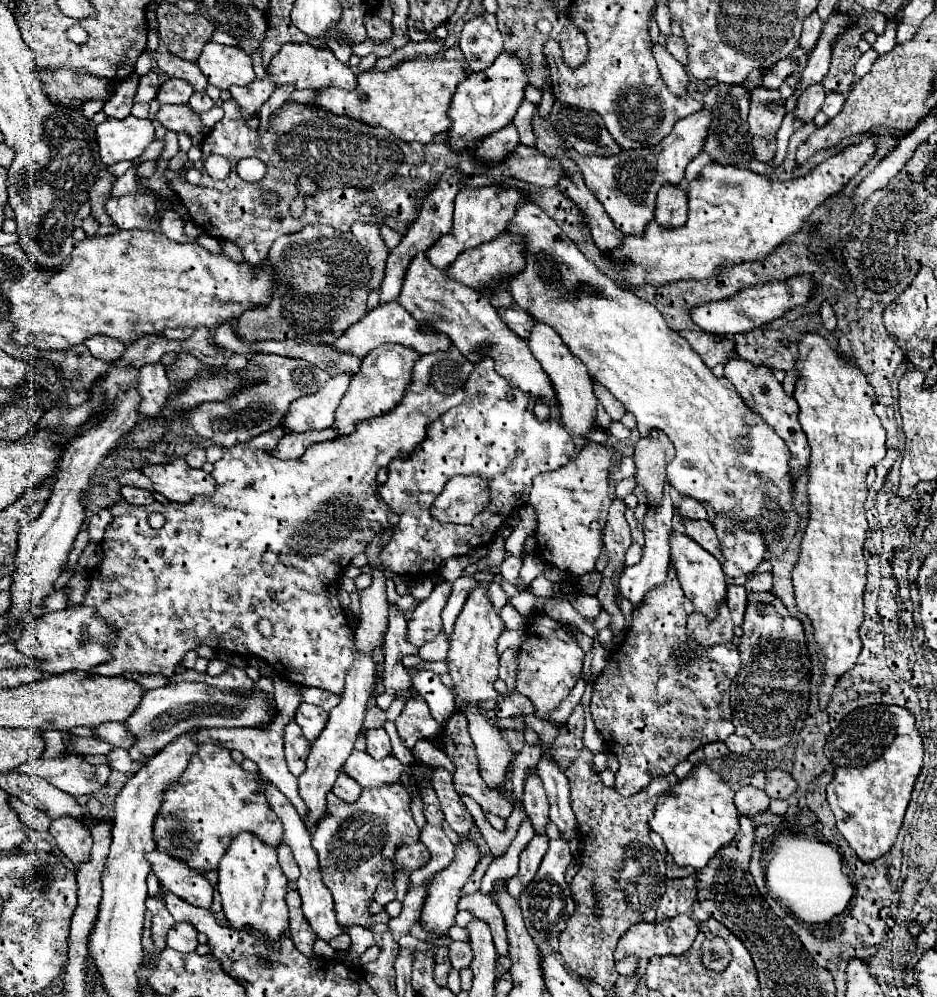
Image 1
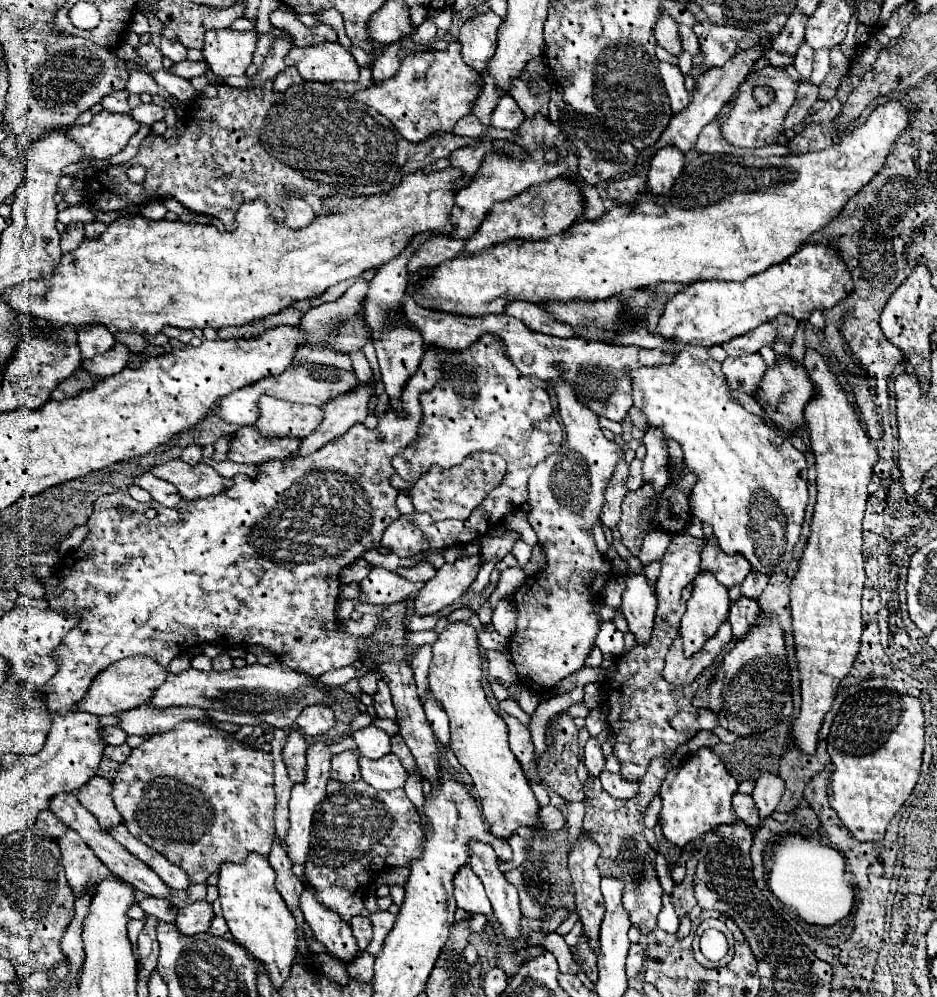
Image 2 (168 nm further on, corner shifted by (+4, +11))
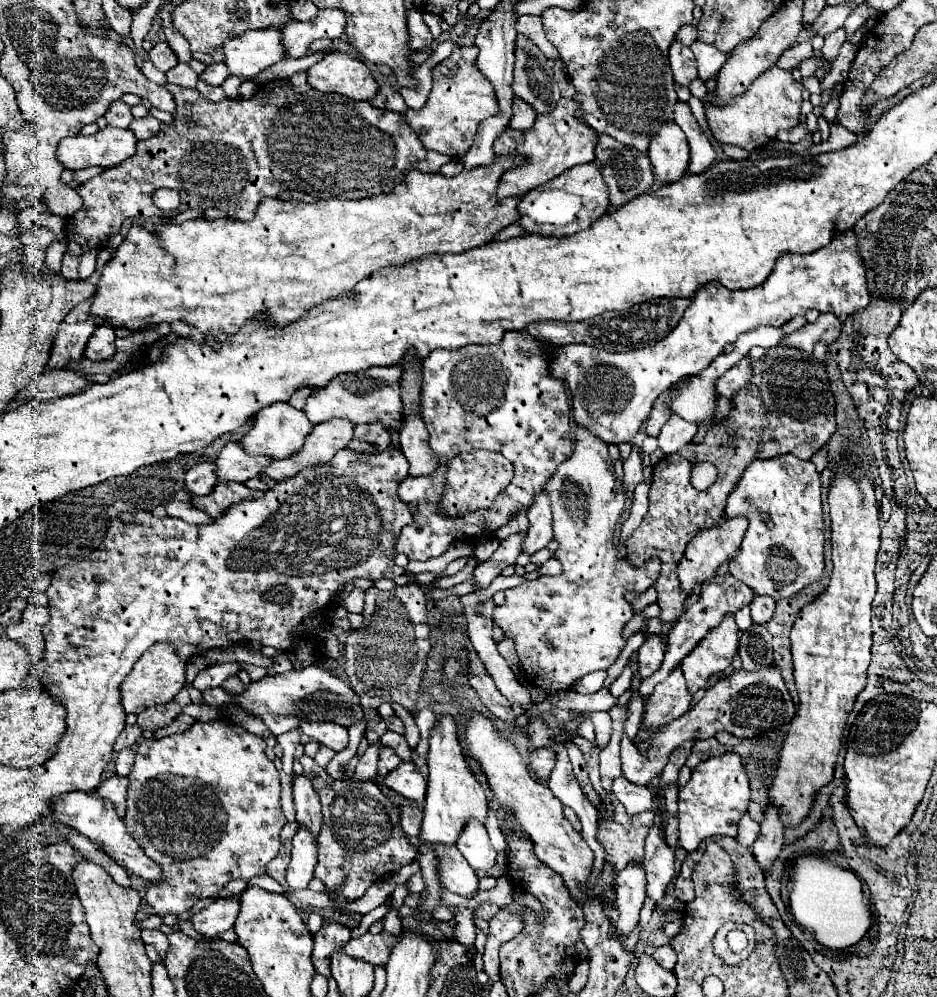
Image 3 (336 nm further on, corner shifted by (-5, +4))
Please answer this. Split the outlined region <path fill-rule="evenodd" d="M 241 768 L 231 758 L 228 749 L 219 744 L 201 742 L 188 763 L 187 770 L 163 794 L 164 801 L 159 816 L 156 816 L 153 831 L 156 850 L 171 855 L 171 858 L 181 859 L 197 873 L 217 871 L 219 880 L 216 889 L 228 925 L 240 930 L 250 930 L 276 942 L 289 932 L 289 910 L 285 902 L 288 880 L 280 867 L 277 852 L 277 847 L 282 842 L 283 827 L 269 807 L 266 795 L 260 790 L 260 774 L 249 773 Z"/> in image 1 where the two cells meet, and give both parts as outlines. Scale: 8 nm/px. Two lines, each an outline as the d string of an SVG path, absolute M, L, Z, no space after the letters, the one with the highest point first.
M201 742L199 749L188 763L175 785L169 787L163 794L163 804L159 816L156 816L154 831L156 850L171 855L171 858L181 859L191 870L206 873L217 870L219 860L228 849L231 840L242 832L250 831L257 835L268 846L278 847L282 842L283 827L279 818L269 807L266 795L260 790L258 778L260 774L249 773L241 769L240 764L231 758L230 751L219 744Z
M250 831L242 832L231 840L215 871L219 876L216 889L228 925L250 930L271 942L288 934L289 910L285 902L288 880L280 867L277 847L268 846Z

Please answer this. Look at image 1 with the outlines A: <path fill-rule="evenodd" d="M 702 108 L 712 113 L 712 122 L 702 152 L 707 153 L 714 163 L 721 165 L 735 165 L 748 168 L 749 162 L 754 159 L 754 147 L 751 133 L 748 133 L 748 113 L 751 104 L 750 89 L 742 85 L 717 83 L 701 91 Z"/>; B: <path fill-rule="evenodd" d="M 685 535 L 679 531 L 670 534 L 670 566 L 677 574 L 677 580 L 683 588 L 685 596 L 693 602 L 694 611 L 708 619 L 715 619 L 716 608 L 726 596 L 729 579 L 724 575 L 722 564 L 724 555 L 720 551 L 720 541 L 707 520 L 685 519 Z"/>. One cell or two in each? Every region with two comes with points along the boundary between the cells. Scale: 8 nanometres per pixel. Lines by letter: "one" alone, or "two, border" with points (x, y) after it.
A: one
B: two, border (685, 534), (708, 550), (721, 564)

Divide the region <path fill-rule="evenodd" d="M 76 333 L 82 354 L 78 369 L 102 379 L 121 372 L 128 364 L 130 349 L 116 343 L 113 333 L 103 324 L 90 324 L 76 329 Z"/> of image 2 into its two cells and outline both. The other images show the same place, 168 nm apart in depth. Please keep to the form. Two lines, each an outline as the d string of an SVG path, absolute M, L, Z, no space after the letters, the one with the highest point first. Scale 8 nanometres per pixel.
M90 324L90 327L76 329L76 333L82 359L103 355L116 344L113 333L103 327L103 324Z
M116 343L111 351L104 352L103 355L97 355L92 359L82 359L78 369L88 372L91 376L96 376L100 379L108 378L118 372L128 364L128 358L132 353L124 344Z

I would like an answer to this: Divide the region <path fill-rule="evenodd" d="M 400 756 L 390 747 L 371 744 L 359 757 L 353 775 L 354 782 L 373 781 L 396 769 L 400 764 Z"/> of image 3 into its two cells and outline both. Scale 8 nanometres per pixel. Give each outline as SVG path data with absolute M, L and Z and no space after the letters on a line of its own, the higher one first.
M369 745L366 752L359 757L353 775L349 778L354 782L373 781L378 779L377 763L379 760L379 745Z
M379 745L379 760L377 763L378 777L382 777L396 769L400 762L400 756L393 749Z

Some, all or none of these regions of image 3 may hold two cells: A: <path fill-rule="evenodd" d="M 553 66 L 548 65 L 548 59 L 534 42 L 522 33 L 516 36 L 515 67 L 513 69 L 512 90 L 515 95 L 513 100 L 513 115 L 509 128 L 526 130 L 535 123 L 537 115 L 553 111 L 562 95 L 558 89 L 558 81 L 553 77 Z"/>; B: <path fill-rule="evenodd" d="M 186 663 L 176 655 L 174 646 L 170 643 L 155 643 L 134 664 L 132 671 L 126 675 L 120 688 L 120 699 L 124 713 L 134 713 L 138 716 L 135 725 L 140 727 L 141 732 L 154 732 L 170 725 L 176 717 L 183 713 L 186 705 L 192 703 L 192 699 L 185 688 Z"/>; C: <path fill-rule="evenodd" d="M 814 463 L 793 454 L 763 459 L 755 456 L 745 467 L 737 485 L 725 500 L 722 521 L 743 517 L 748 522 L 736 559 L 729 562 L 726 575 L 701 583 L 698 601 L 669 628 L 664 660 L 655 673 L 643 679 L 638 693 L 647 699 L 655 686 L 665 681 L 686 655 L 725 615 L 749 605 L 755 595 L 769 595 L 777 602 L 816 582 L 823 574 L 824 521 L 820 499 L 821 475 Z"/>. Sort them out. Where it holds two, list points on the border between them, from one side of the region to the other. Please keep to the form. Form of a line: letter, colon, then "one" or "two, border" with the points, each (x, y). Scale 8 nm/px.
A: two, border (515, 98), (518, 97), (526, 102), (537, 114)
B: two, border (184, 688), (166, 702), (148, 706), (137, 715)
C: two, border (728, 572), (743, 580), (755, 594)

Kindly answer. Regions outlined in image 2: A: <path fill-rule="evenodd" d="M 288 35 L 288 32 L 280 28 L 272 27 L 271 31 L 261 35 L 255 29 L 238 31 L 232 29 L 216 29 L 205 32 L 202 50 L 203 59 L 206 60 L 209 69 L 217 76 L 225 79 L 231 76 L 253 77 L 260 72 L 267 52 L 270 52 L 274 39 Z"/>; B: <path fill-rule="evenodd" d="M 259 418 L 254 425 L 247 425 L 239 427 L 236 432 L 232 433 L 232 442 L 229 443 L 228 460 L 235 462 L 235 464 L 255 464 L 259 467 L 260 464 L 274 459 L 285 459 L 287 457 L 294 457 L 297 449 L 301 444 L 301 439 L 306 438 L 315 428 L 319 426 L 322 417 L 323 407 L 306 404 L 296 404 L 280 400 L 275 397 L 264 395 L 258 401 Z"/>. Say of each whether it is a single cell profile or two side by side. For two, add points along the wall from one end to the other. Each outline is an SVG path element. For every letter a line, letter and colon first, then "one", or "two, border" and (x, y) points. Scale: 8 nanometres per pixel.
A: two, border (258, 33), (252, 59), (244, 71), (245, 74)
B: two, border (255, 425), (255, 428), (265, 437), (293, 437), (300, 439)

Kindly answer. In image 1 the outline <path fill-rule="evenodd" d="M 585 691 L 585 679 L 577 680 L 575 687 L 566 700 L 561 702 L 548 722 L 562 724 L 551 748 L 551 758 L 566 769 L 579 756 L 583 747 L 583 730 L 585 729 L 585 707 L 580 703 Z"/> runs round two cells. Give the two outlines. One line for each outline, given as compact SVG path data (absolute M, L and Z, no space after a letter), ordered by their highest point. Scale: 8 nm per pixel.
M581 677L581 679L577 680L576 685L573 687L571 693L569 693L568 698L561 702L561 705L559 705L557 710L550 716L548 722L565 724L565 721L567 721L569 716L571 716L571 713L573 713L573 709L580 703L584 691L585 679L584 677Z
M578 703L569 719L562 724L551 748L551 758L566 769L579 756L583 747L583 730L585 729L585 707Z

